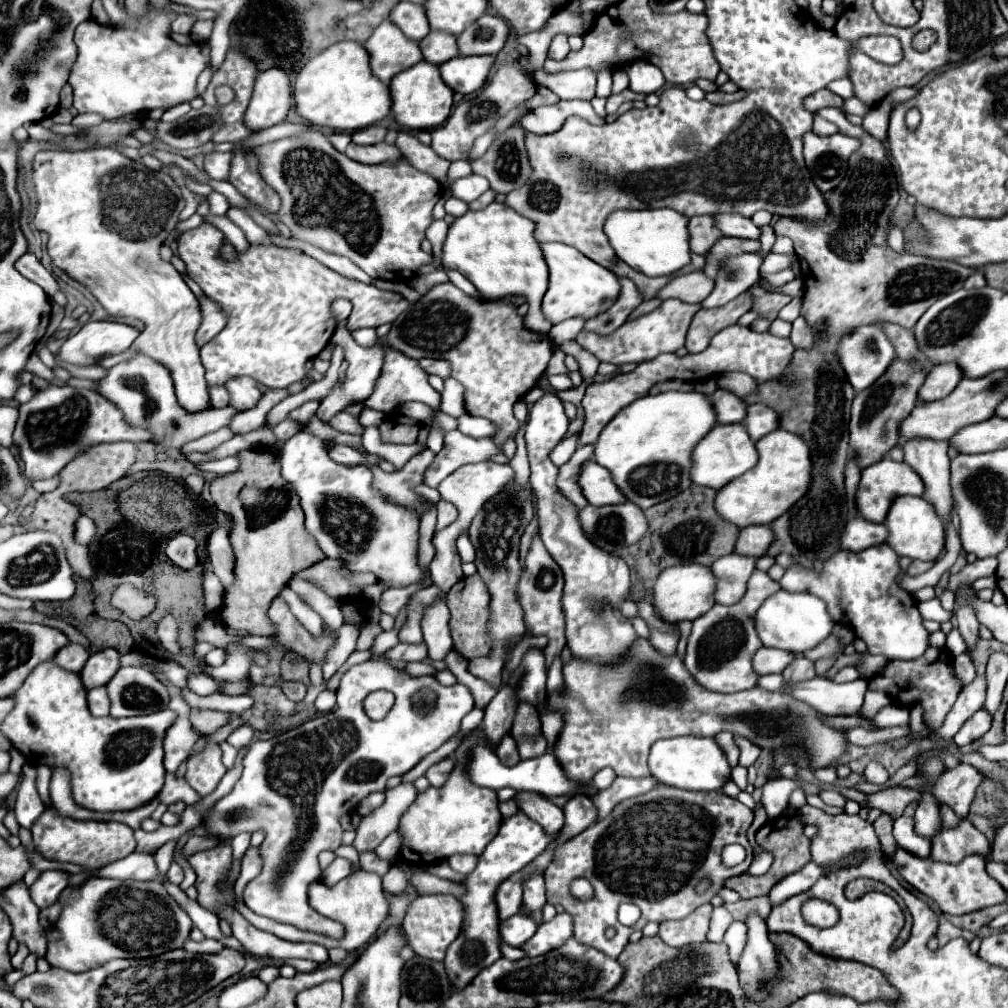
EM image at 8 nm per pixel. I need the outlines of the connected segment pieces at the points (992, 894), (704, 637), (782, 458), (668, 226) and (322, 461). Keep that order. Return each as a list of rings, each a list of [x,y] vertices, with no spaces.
[[[898,847],[890,857],[890,863],[914,889],[936,901],[940,911],[948,915],[966,915],[988,905],[1002,903],[1006,899],[1006,891],[1002,889],[1002,885],[998,885],[986,873],[986,861],[982,855],[966,855],[966,859],[962,859],[960,863],[942,863],[934,861],[932,857],[920,859],[918,855],[910,855],[908,851]]]
[[[754,569],[746,595],[738,603],[728,607],[714,605],[708,613],[704,613],[692,623],[684,665],[702,687],[718,693],[736,693],[752,689],[756,685],[758,675],[752,669],[752,655],[762,647],[762,643],[754,629],[754,613],[764,603],[764,599],[776,593],[778,589],[780,585],[772,581],[764,571]]]
[[[774,429],[770,435],[764,435],[760,441],[756,441],[756,451],[758,463],[750,471],[746,471],[746,475],[722,487],[714,501],[718,515],[740,529],[748,525],[768,525],[778,519],[808,491],[812,479],[810,449],[802,437],[784,429]]]
[[[674,209],[614,211],[608,215],[608,219],[604,223],[604,233],[606,233],[616,257],[648,277],[670,275],[690,263],[688,219]]]
[[[298,433],[288,439],[280,453],[282,477],[294,487],[306,517],[306,531],[314,535],[328,559],[340,559],[352,573],[374,573],[388,587],[408,587],[432,583],[432,577],[418,563],[420,519],[406,507],[386,503],[372,487],[370,469],[364,465],[346,467],[326,455],[318,437]]]

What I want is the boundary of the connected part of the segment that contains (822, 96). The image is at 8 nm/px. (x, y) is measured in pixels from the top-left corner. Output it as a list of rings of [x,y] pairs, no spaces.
[[[824,89],[824,91],[818,91],[818,93],[810,95],[810,97],[806,97],[804,105],[806,105],[808,111],[814,113],[814,111],[818,111],[818,109],[822,109],[822,107],[842,109],[842,107],[844,107],[844,101],[842,101],[842,97],[838,97],[838,95],[834,95],[832,91]]]

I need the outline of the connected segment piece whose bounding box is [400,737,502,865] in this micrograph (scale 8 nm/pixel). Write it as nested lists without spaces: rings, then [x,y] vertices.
[[[472,737],[456,749],[456,767],[446,783],[442,787],[428,787],[402,815],[400,831],[404,835],[404,841],[400,847],[400,857],[404,861],[412,865],[430,865],[456,853],[480,855],[486,843],[490,843],[490,839],[494,839],[494,835],[498,833],[498,823],[502,815],[498,811],[496,791],[470,783],[464,773],[464,761],[470,747],[474,747]]]

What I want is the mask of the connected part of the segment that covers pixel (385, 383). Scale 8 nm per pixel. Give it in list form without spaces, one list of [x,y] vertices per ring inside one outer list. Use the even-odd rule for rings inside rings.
[[[358,329],[358,331],[352,331],[352,337],[362,347],[382,347],[382,351],[386,351],[386,359],[384,359],[384,365],[382,365],[382,375],[378,377],[374,393],[364,401],[364,409],[386,411],[386,415],[388,415],[394,409],[394,405],[404,403],[404,401],[420,401],[420,403],[426,403],[434,409],[440,407],[440,393],[430,387],[428,375],[418,367],[416,359],[410,359],[410,357],[402,355],[400,351],[394,351],[382,337],[376,335],[376,329]]]

